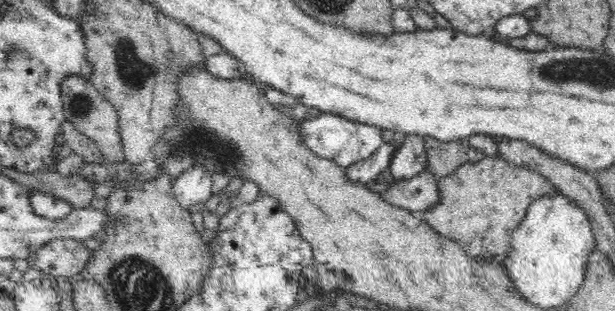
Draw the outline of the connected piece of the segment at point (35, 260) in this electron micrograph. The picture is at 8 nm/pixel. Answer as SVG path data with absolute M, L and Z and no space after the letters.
M54 239L30 254L27 261L30 267L50 273L54 276L64 275L69 281L75 281L85 276L85 265L91 260L93 251L82 245L80 239Z

